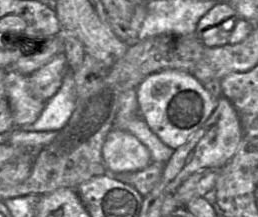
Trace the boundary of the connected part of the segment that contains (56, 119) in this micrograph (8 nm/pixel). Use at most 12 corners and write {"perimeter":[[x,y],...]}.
{"perimeter":[[69,69],[39,118],[20,126],[27,132],[60,131],[76,100]]}

